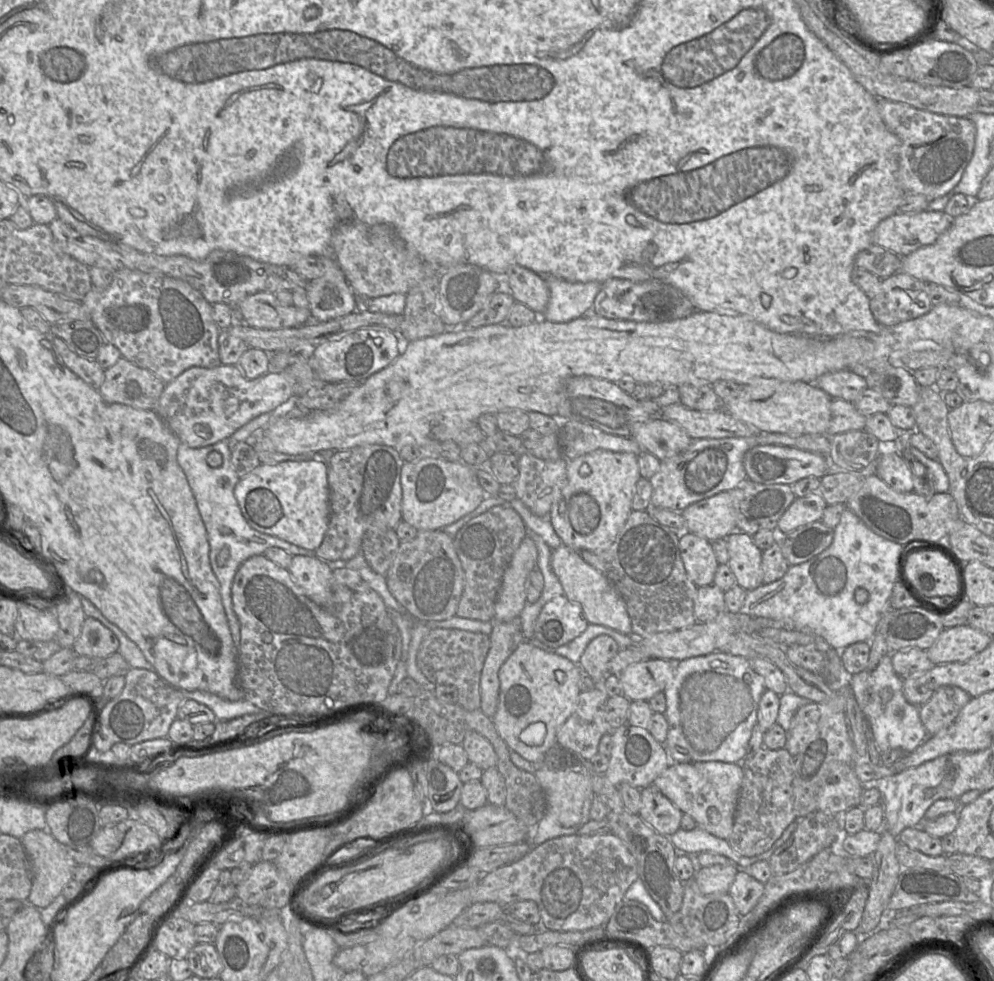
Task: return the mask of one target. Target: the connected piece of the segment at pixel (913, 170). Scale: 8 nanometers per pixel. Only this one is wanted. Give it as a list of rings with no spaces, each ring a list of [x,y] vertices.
[[[886,98],[877,99],[885,125],[901,140],[898,180],[905,193],[922,194],[931,202],[950,192],[972,158],[976,136],[974,123],[967,117],[934,113]]]

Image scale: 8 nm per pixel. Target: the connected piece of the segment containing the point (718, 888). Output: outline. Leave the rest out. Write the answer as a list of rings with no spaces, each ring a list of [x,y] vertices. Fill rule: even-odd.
[[[715,864],[708,867],[697,867],[694,879],[704,895],[726,894],[737,873],[735,865]]]

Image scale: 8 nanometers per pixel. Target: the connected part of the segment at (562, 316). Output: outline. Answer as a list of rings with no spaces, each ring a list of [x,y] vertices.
[[[552,276],[546,278],[550,298],[540,318],[565,323],[591,313],[595,298],[602,288],[598,282],[573,283]]]

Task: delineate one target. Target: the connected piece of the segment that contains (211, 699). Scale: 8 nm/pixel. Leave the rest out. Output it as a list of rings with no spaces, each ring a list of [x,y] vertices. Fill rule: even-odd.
[[[184,689],[181,691],[185,699],[195,700],[210,708],[214,712],[217,721],[227,721],[246,714],[257,714],[262,711],[262,709],[244,698],[238,701],[228,701],[206,691],[188,691]]]

